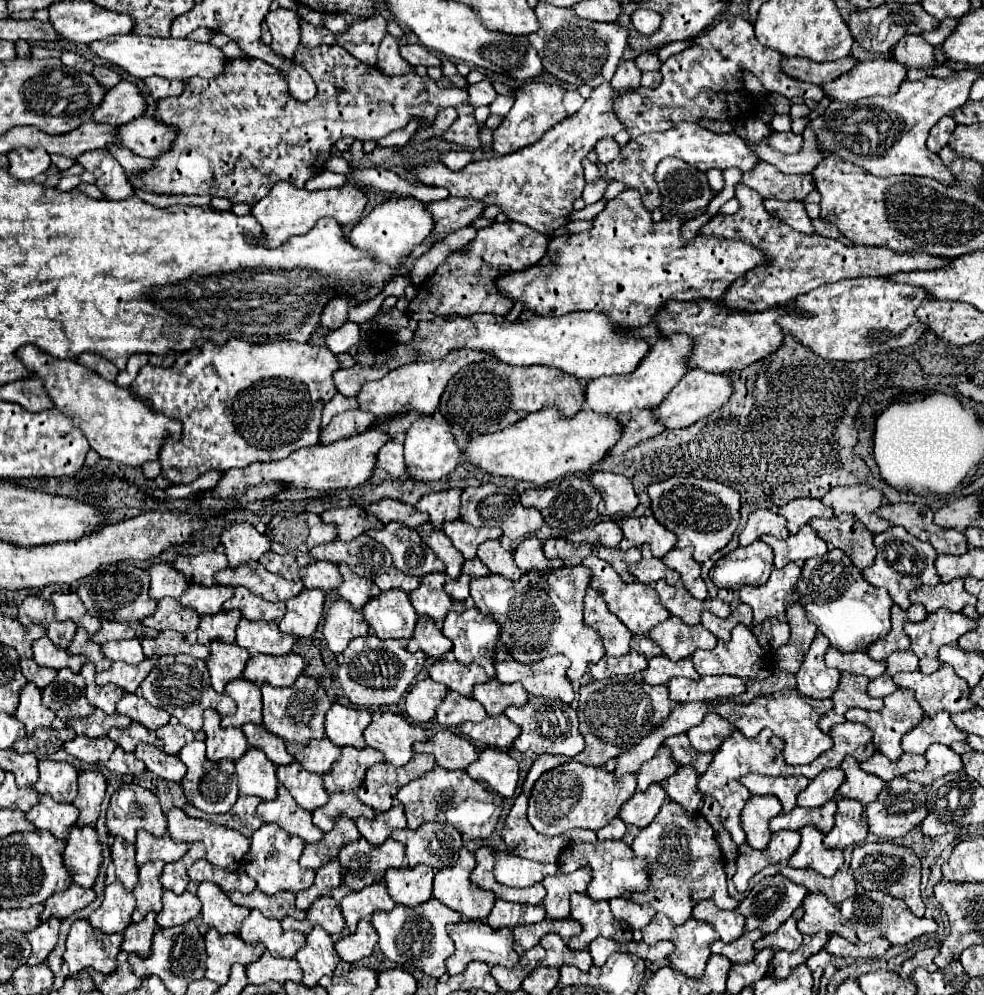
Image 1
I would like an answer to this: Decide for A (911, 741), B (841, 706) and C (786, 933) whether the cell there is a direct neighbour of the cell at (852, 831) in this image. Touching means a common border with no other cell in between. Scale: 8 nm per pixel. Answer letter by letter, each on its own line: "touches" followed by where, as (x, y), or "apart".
A: apart
B: apart
C: apart

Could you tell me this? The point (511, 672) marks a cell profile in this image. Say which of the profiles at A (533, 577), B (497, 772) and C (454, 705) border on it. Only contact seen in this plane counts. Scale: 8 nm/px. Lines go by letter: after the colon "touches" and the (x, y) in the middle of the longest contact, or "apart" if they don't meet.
A: touches (546, 657)
B: apart
C: apart

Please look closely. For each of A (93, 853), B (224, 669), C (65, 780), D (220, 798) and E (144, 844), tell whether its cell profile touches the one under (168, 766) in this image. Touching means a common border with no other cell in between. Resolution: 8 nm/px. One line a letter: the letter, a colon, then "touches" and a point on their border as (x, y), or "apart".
A: apart
B: apart
C: apart
D: touches (185, 765)
E: apart

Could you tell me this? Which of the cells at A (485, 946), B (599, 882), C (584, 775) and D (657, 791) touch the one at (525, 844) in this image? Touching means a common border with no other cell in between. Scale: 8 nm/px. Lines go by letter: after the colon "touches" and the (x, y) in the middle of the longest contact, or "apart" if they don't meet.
A: apart
B: touches (562, 851)
C: touches (560, 833)
D: touches (622, 819)

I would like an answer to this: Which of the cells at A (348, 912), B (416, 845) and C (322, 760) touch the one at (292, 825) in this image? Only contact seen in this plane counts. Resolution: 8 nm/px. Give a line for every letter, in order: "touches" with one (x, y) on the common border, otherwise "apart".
A: apart
B: apart
C: apart

